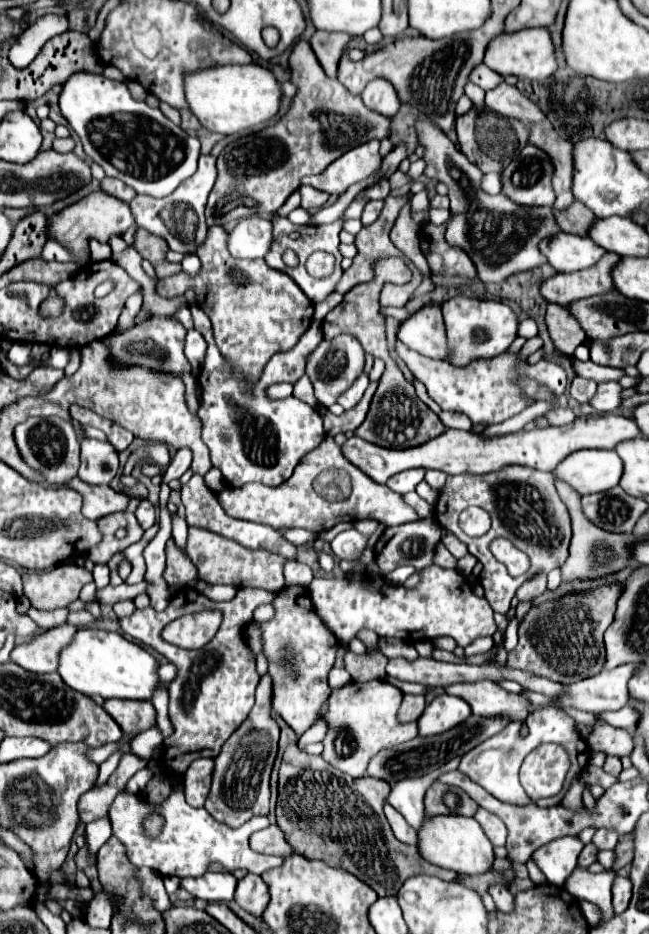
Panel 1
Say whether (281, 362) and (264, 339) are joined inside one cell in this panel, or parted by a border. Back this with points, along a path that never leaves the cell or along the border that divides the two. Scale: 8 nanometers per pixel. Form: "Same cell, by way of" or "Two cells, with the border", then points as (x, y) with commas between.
Two cells, with the border (243, 387), (245, 396), (253, 396), (262, 371), (272, 358), (272, 355), (293, 349), (294, 345), (298, 344), (302, 335), (308, 330), (313, 320)

